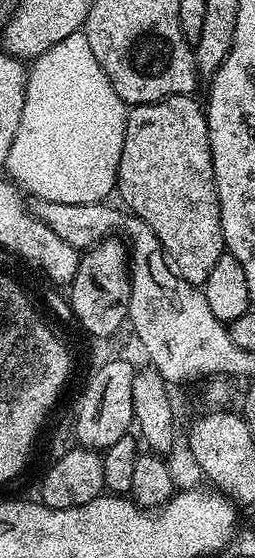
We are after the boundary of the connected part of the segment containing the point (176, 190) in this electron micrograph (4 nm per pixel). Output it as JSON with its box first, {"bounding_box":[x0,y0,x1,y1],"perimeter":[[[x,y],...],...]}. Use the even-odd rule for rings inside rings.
{"bounding_box":[116,94,226,288],"perimeter":[[[173,94],[171,98],[161,98],[159,102],[130,106],[127,109],[116,194],[122,197],[121,205],[128,208],[129,213],[144,220],[144,224],[156,232],[178,274],[184,276],[188,284],[201,288],[208,280],[208,272],[212,272],[216,260],[220,260],[226,245],[220,228],[220,204],[214,183],[206,112],[203,103],[196,99],[188,94]]]}

